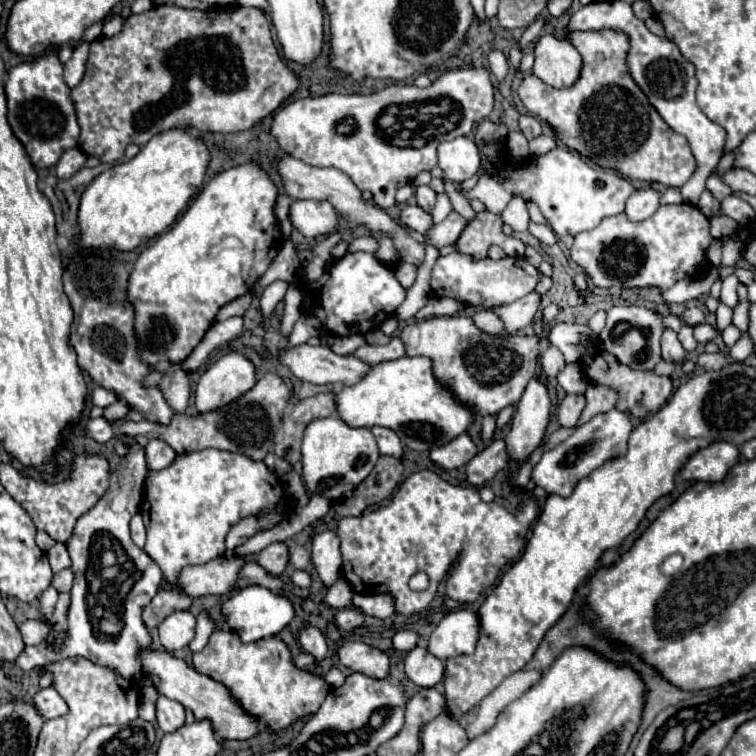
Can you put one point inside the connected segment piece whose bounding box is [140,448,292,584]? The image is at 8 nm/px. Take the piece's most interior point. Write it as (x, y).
(188, 508)

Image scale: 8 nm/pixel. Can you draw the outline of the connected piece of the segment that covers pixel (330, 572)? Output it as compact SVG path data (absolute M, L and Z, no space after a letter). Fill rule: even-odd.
M330 530L316 534L312 542L312 564L316 566L322 582L332 586L342 576L342 554L338 536Z

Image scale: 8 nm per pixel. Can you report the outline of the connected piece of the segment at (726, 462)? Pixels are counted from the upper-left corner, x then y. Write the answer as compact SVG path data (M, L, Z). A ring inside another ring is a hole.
M714 442L698 452L694 452L682 466L680 478L684 480L704 480L704 482L720 482L730 466L740 460L740 452L736 446L728 442Z

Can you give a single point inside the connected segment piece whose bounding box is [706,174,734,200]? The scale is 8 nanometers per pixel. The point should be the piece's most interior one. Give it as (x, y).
(715, 185)

